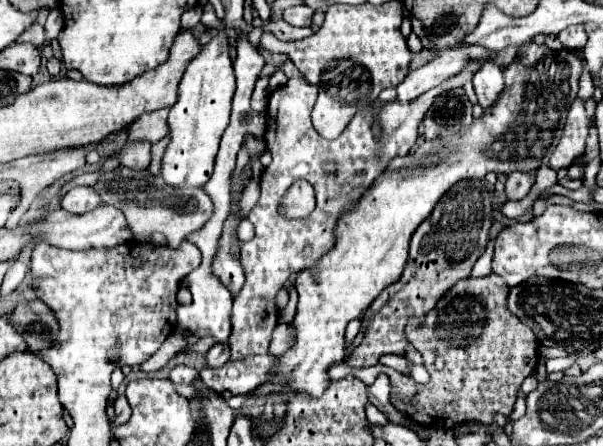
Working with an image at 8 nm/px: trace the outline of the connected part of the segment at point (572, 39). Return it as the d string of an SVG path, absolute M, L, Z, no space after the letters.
M571 25L559 33L559 39L567 49L581 49L587 43L587 33L583 25Z

